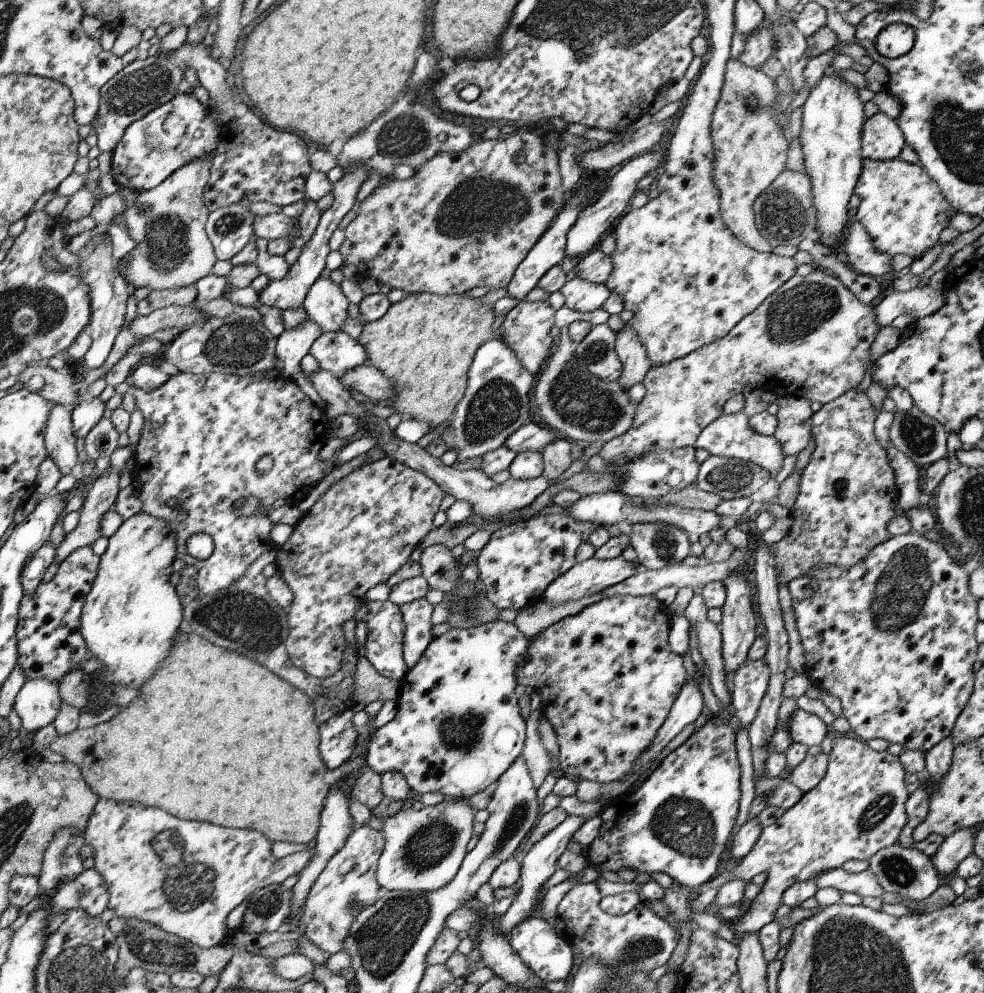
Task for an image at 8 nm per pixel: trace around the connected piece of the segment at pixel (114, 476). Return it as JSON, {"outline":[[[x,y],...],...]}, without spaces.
{"outline":[[[128,446],[126,447],[116,447],[116,450],[110,455],[110,470],[103,472],[93,483],[92,487],[87,490],[84,496],[83,505],[80,508],[81,515],[79,518],[79,523],[76,528],[65,536],[65,539],[61,542],[60,546],[56,548],[55,560],[59,565],[65,558],[73,553],[77,548],[89,547],[96,537],[100,537],[100,520],[107,510],[113,507],[114,501],[120,492],[119,480],[120,473],[125,470],[126,461],[132,456]]]}

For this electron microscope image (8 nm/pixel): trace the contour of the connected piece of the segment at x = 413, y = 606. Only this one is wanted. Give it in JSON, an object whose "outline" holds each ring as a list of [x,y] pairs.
{"outline":[[[426,597],[398,607],[405,622],[403,638],[403,657],[411,669],[422,658],[424,651],[432,642],[432,615],[434,606]]]}

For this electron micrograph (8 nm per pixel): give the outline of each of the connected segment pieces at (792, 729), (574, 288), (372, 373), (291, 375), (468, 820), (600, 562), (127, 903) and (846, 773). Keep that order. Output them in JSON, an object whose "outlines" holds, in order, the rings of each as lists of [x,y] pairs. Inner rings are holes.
{"outlines":[[[[796,709],[785,728],[789,731],[793,742],[802,743],[807,747],[820,745],[827,733],[827,724],[816,715],[802,709]]],[[[575,277],[559,290],[565,298],[566,307],[580,312],[599,312],[611,292],[605,283],[591,283]]],[[[367,362],[343,372],[338,380],[349,391],[360,392],[360,394],[379,400],[379,402],[385,402],[388,397],[393,397],[391,380]]],[[[310,317],[305,318],[304,326],[289,328],[283,332],[277,342],[275,353],[283,368],[280,375],[296,381],[298,386],[317,404],[321,403],[319,394],[312,383],[304,376],[300,360],[309,353],[312,343],[324,333],[321,326]]],[[[469,799],[464,801],[444,800],[435,806],[414,806],[412,809],[400,810],[395,815],[380,818],[383,824],[385,845],[377,862],[376,878],[378,884],[386,890],[422,890],[437,891],[452,882],[464,857],[466,846],[472,838],[474,812],[467,806]]],[[[622,555],[613,559],[598,559],[594,556],[584,562],[575,562],[569,571],[552,581],[544,591],[541,600],[553,603],[577,601],[600,593],[604,589],[614,586],[636,573],[637,565],[634,562],[626,561]]],[[[99,799],[84,835],[85,844],[94,848],[93,869],[107,885],[107,908],[112,908],[116,917],[140,919],[203,949],[219,945],[222,938],[229,934],[226,916],[238,904],[242,904],[258,888],[273,883],[281,884],[288,876],[298,874],[308,864],[313,853],[312,849],[276,859],[269,838],[256,830],[232,830],[210,822],[180,820],[158,807],[112,799]]],[[[844,734],[836,737],[829,754],[827,771],[820,784],[803,793],[802,798],[778,818],[773,824],[766,826],[757,838],[752,850],[741,860],[737,866],[732,866],[728,872],[716,875],[708,882],[702,884],[699,890],[688,892],[691,899],[694,895],[704,893],[710,888],[720,888],[730,879],[742,879],[750,882],[756,874],[766,872],[767,879],[760,892],[751,900],[743,904],[743,913],[740,918],[730,926],[734,933],[733,942],[736,946],[745,937],[758,933],[768,923],[774,921],[774,912],[781,906],[784,891],[790,886],[802,881],[814,881],[819,874],[827,870],[838,869],[846,861],[867,861],[876,851],[886,848],[897,842],[902,829],[908,822],[906,801],[909,799],[911,788],[904,781],[904,770],[898,755],[886,751],[890,743],[884,739],[872,739],[866,744],[858,739],[847,738]]]]}

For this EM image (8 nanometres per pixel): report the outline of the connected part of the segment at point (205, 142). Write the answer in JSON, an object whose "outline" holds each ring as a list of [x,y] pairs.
{"outline":[[[182,88],[170,101],[158,105],[139,121],[134,121],[130,126],[127,126],[122,138],[119,140],[119,144],[112,151],[111,173],[114,182],[118,184],[120,189],[144,193],[166,181],[180,167],[200,159],[204,154],[210,154],[213,160],[216,148],[221,140],[222,126],[217,126],[209,112],[209,108],[205,108],[198,99],[190,93],[185,93],[184,88]]]}

